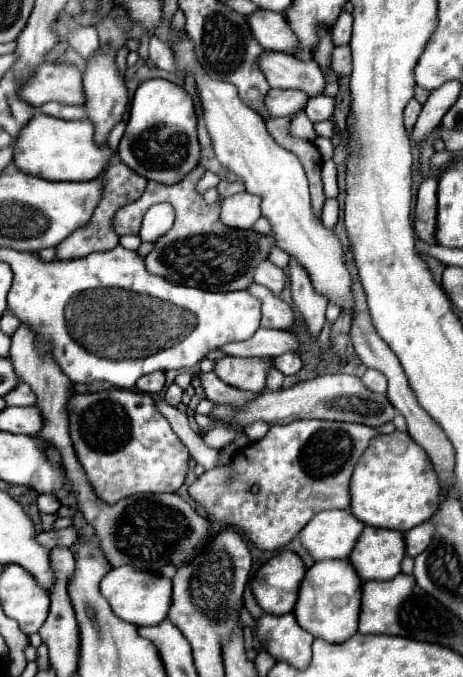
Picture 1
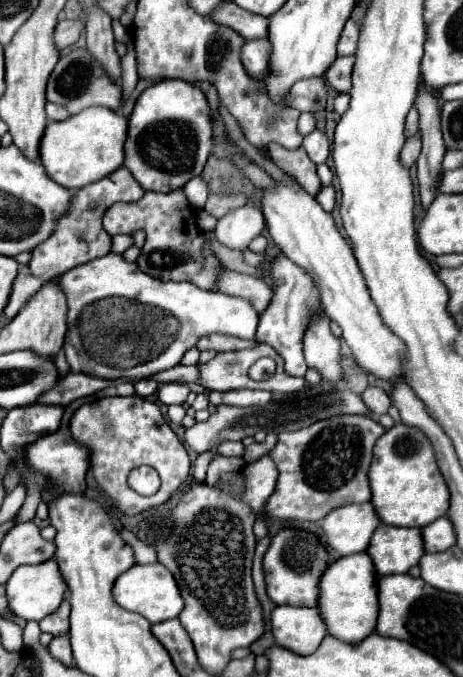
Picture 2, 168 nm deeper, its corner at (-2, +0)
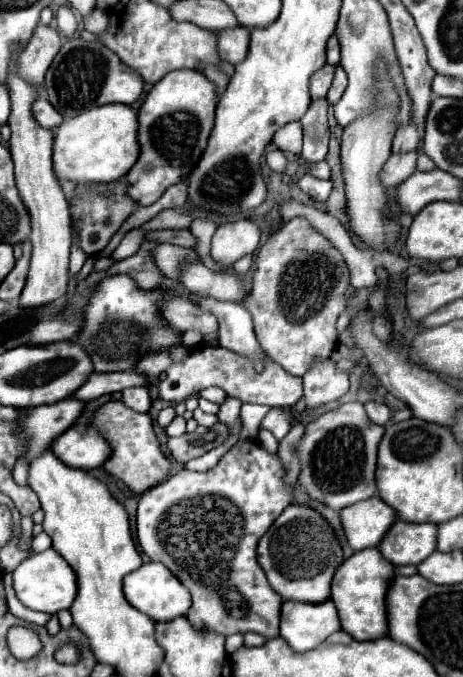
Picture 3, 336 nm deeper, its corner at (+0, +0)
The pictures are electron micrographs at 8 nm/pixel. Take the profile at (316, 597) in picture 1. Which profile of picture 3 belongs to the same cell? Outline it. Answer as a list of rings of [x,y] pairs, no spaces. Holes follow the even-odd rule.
[[[366,548],[352,554],[336,570],[332,580],[332,600],[336,602],[342,628],[356,640],[374,640],[386,636],[386,586],[394,578],[394,566],[382,558],[378,548]]]

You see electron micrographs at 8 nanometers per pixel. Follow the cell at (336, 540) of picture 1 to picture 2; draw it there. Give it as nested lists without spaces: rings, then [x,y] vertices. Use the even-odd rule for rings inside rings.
[[[348,504],[332,510],[320,520],[320,542],[340,556],[364,552],[380,520],[372,504]]]

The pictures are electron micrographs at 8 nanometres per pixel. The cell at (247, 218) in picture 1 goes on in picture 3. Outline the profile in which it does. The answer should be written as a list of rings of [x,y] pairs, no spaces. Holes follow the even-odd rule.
[[[238,218],[218,226],[212,238],[212,258],[216,264],[230,270],[236,260],[252,254],[260,242],[260,228],[254,220]]]

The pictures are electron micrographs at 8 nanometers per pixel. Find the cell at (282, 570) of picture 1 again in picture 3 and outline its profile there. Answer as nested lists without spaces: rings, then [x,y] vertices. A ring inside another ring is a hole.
[[[290,504],[260,538],[258,562],[264,568],[270,586],[284,600],[326,602],[330,598],[332,576],[344,562],[344,554],[332,526],[320,512],[306,504]]]

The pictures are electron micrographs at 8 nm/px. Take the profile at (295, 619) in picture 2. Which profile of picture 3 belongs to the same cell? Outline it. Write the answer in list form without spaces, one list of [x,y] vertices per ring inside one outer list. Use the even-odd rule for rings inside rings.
[[[332,600],[320,602],[318,606],[302,602],[284,602],[280,636],[296,650],[314,650],[322,640],[340,630],[340,618]]]

